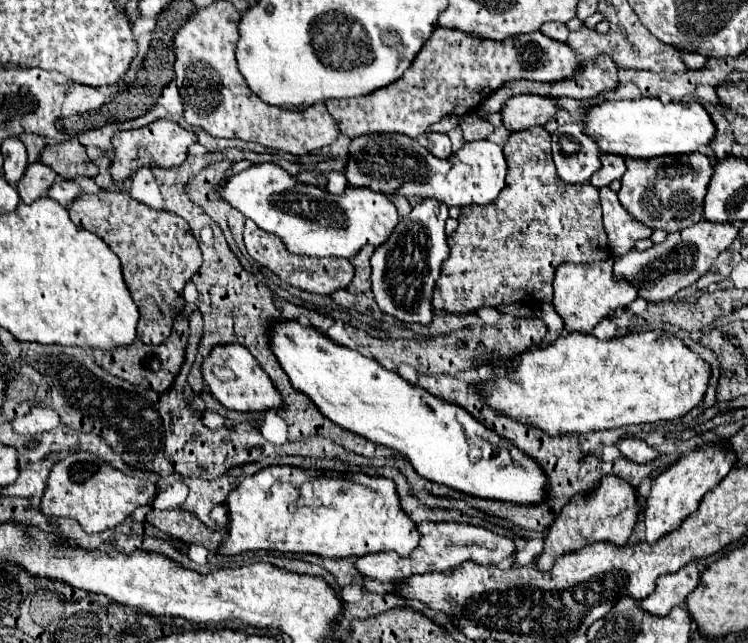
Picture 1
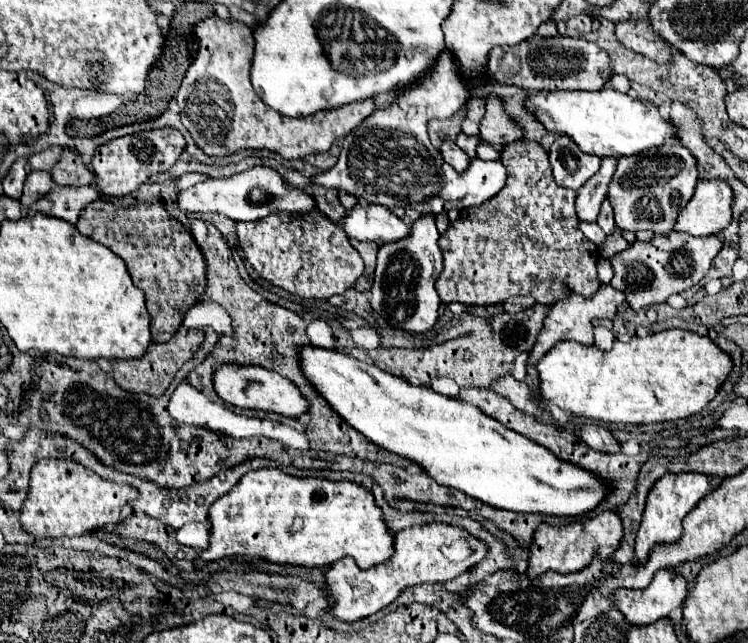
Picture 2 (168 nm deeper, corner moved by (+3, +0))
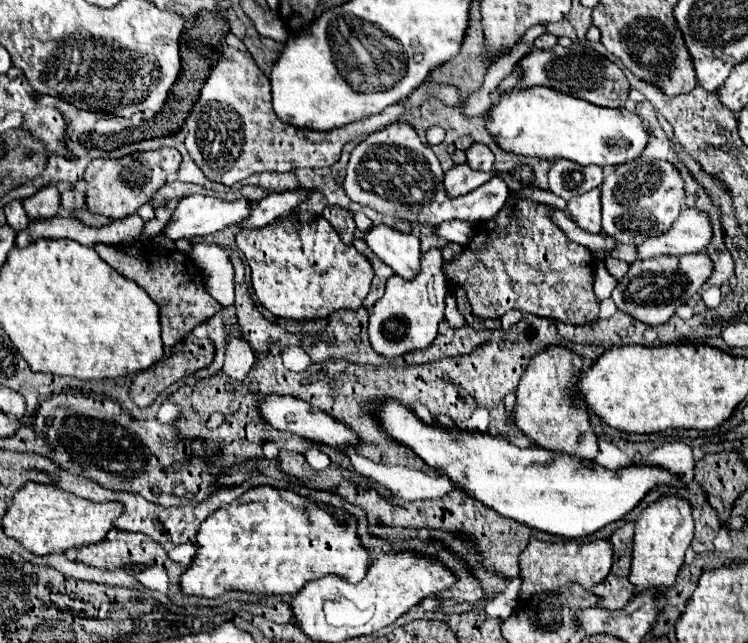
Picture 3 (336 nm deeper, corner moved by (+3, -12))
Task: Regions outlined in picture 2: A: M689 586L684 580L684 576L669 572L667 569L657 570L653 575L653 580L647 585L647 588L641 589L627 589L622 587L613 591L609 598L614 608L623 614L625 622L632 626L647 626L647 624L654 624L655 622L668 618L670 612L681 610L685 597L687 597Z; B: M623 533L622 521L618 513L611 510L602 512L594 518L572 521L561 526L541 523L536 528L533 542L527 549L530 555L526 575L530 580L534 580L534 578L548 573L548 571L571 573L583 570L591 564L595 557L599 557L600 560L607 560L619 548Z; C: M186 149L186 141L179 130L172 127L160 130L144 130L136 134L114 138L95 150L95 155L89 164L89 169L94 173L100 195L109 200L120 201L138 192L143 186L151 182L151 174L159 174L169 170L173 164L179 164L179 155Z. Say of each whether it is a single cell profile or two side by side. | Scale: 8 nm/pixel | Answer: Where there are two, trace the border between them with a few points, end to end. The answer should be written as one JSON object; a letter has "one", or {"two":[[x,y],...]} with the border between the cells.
{"A":"one","B":"one","C":"one"}

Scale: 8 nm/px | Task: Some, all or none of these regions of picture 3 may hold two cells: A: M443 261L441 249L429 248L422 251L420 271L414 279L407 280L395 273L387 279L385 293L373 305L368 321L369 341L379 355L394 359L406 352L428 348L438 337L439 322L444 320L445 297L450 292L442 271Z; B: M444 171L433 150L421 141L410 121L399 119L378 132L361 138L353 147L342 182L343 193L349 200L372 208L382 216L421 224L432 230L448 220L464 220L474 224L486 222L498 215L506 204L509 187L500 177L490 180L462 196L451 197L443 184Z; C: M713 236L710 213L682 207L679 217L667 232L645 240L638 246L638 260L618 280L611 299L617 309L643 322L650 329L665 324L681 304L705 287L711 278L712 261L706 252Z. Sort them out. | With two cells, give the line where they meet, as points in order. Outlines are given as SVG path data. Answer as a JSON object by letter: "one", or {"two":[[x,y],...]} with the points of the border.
{"A":"one","B":"one","C":{"two":[[705,251],[680,255],[660,254],[638,259]]}}

